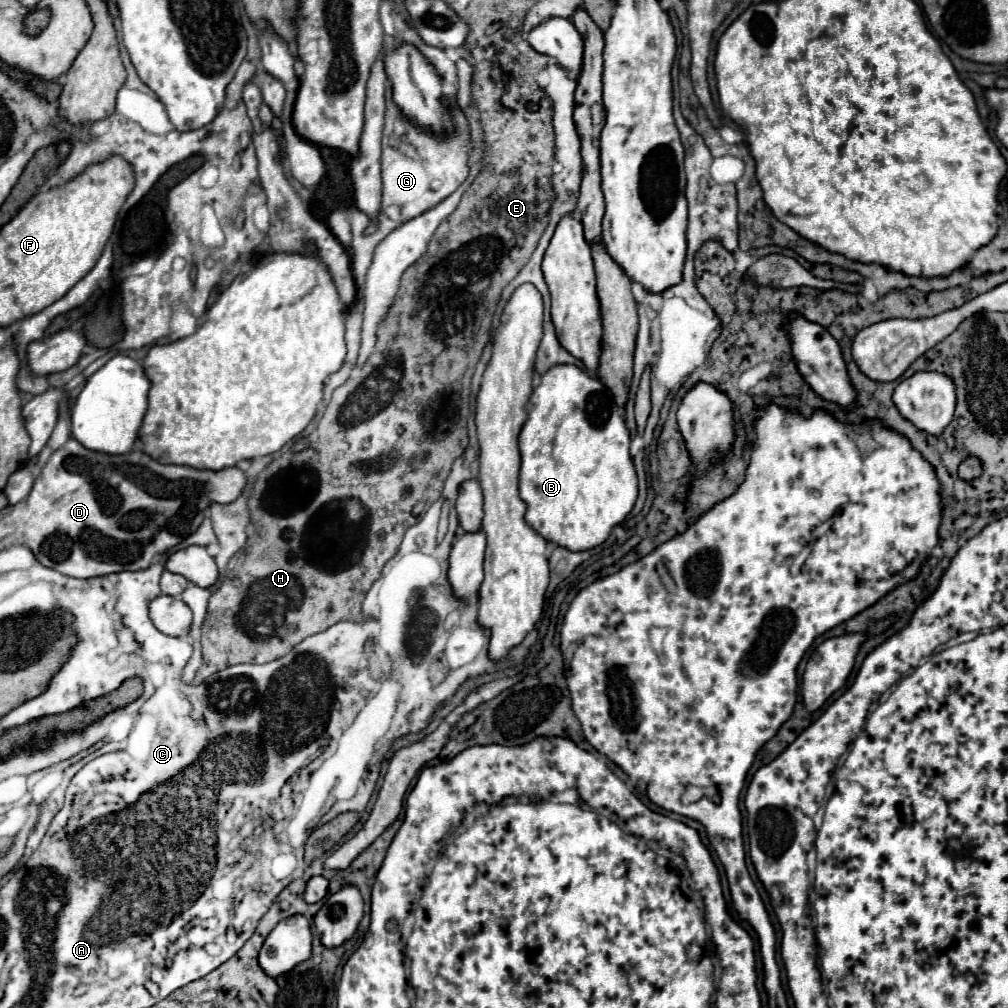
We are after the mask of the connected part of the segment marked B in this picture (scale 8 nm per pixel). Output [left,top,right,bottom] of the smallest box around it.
[520,364,638,552]

